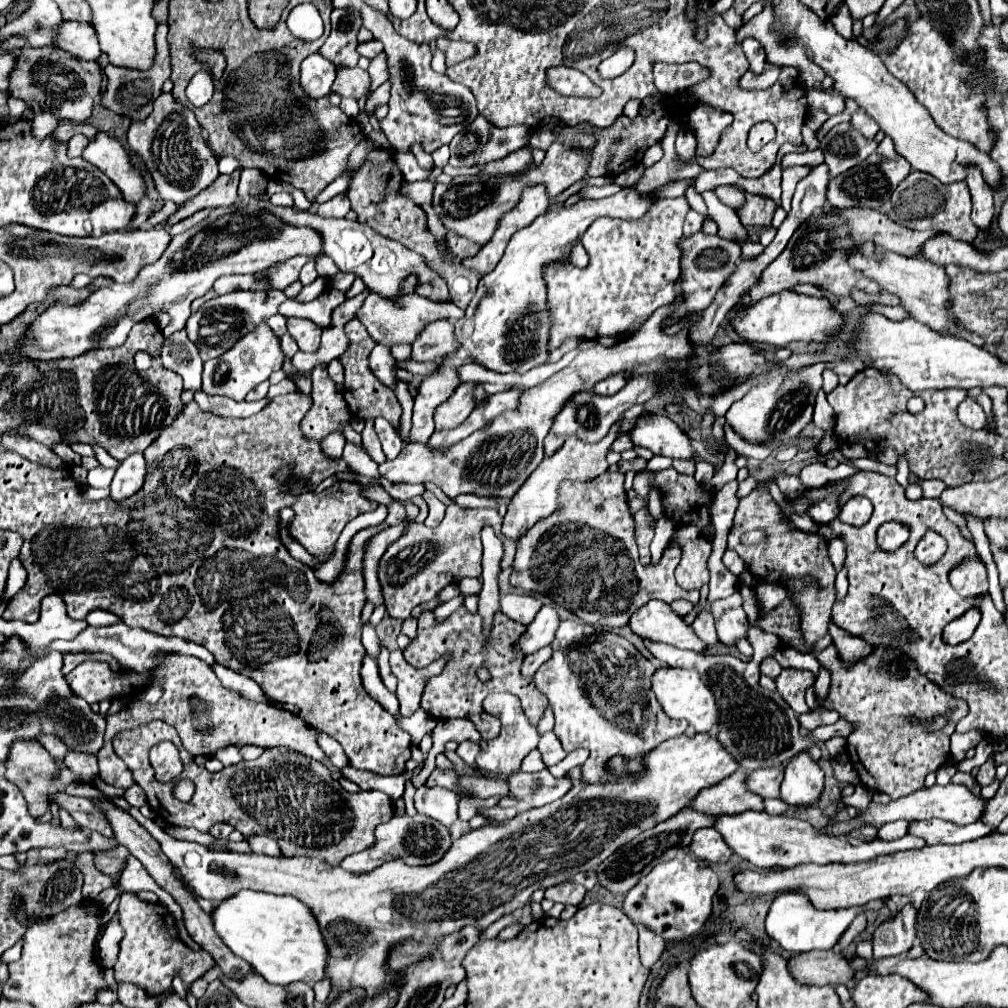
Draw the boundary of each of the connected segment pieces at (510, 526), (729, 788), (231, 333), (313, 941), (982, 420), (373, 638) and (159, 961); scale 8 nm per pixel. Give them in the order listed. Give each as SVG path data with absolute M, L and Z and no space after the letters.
M621 419L611 427L611 431L599 441L599 443L583 443L577 437L567 437L563 447L557 449L551 457L545 457L541 461L541 465L529 475L529 479L519 487L519 491L513 495L507 515L503 517L503 533L511 539L519 539L527 529L531 529L539 519L545 519L549 515L553 515L557 509L561 509L559 505L559 483L561 481L581 481L581 483L589 483L593 479L597 479L601 473L605 473L609 469L607 463L607 453L611 451L613 441L617 439L619 433L619 425Z
M735 771L729 779L703 789L697 795L697 801L693 801L693 809L701 809L701 813L713 813L713 815L731 815L731 813L743 813L743 811L765 811L763 797L755 795L747 789L747 771Z
M231 291L227 295L217 295L211 301L203 303L187 319L187 335L197 345L203 361L219 357L225 349L231 349L237 339L241 339L253 325L261 325L265 317L277 313L277 307L285 301L283 291Z
M241 891L237 897L229 897L229 901L223 901L213 911L211 917L215 923L215 931L223 939L223 943L237 957L245 959L267 983L289 985L289 983L303 981L303 983L313 985L327 977L329 947L321 935L315 915L299 899L295 899L291 895L269 895L269 893L257 893L257 891Z
M971 397L959 405L959 419L963 425L967 425L971 429L981 429L987 425L987 417L985 417L983 409Z
M367 621L365 623L365 627L363 627L363 647L367 649L367 653L371 655L371 657L377 657L379 655L379 639L377 639L377 635L375 635L375 627Z
M123 893L119 903L119 917L125 929L125 939L121 941L119 959L113 967L117 983L133 981L135 985L143 985L145 991L161 995L171 987L175 973L181 975L185 985L191 985L211 967L215 967L215 959L207 951L193 951L179 939L175 919L161 903L145 903L139 901L133 893Z

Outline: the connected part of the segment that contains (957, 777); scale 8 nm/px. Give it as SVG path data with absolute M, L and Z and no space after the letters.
M957 771L951 781L953 781L953 783L959 783L959 785L965 785L967 789L973 789L973 793L979 793L979 791L981 791L981 785L975 781L975 777L973 777L971 773L961 773L961 771Z

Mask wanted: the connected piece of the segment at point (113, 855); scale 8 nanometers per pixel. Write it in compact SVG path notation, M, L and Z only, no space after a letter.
M115 847L113 851L93 851L93 859L95 859L95 865L99 871L103 871L105 875L111 873L111 877L115 879L113 881L113 887L119 887L119 879L121 879L121 873L125 869L123 863L127 863L129 859L129 851L125 847Z

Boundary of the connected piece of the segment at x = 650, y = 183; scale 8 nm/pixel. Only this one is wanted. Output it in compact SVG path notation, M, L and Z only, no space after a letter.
M673 123L669 125L665 137L661 139L663 145L663 157L657 165L645 169L645 173L641 175L641 179L635 183L635 189L639 193L649 193L655 191L671 181L681 181L681 179L689 179L689 177L697 177L703 169L697 163L691 165L681 165L677 159L677 151L675 151L675 139L677 139L679 127L675 127Z

